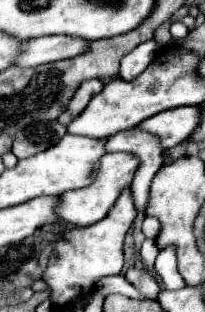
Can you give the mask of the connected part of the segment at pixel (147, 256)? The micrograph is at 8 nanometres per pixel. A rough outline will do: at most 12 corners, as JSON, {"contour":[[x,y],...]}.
{"contour":[[146,238],[140,256],[155,279],[154,262],[159,249],[155,240]]}

